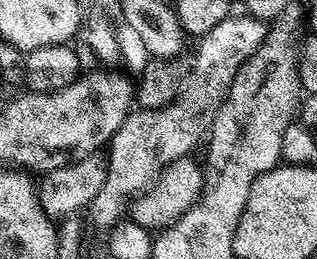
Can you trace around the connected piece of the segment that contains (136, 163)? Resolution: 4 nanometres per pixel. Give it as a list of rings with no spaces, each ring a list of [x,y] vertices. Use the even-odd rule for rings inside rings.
[[[229,16],[222,20],[222,24],[210,28],[210,32],[195,43],[192,66],[190,62],[180,79],[180,90],[174,100],[157,110],[136,108],[129,113],[106,147],[106,180],[86,211],[98,229],[111,231],[119,226],[134,199],[143,194],[171,162],[189,157],[199,142],[201,145],[212,129],[212,121],[228,95],[230,84],[234,84],[234,76],[238,76],[238,68],[258,52],[258,44],[262,44],[267,31],[268,26],[256,18]]]

